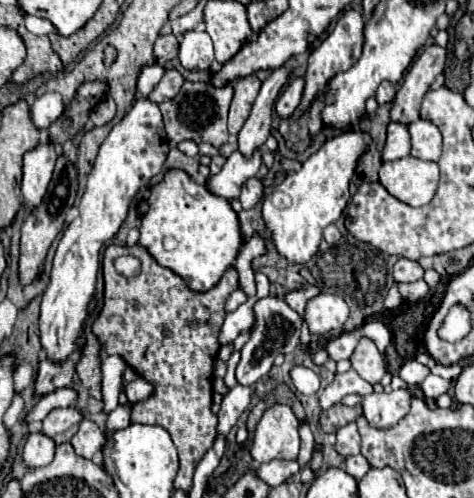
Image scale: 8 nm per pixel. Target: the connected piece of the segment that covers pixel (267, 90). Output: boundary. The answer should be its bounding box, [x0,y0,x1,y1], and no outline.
[238,65,294,157]

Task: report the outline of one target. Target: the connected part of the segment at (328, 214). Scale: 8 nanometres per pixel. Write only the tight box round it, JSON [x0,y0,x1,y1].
[262,131,370,265]

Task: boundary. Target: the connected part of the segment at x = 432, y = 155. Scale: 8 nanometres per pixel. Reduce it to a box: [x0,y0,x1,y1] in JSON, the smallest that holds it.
[408,121,442,161]

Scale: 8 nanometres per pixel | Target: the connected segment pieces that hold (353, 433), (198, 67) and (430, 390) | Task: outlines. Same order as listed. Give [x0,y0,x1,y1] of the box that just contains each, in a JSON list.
[[336,423,360,457],[180,31,214,71],[420,375,451,397]]

